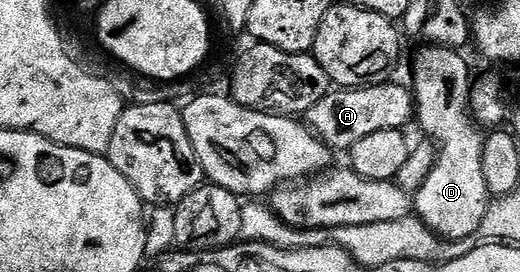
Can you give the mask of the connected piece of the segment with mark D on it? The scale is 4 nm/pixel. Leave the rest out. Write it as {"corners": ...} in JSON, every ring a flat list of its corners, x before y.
{"corners":[[424,46,419,49,416,61,412,64,411,87,414,89,416,101,415,119,420,120,420,128,432,140,440,143,434,152,432,169,422,186,414,194,414,212,421,222,434,234,443,240,472,240,479,233,482,218,486,218,486,210,490,203,486,178,482,175,482,146,484,136,481,129,474,123,474,117,468,107,473,73,468,73,468,64,463,60,461,53,455,48,437,48]]}

